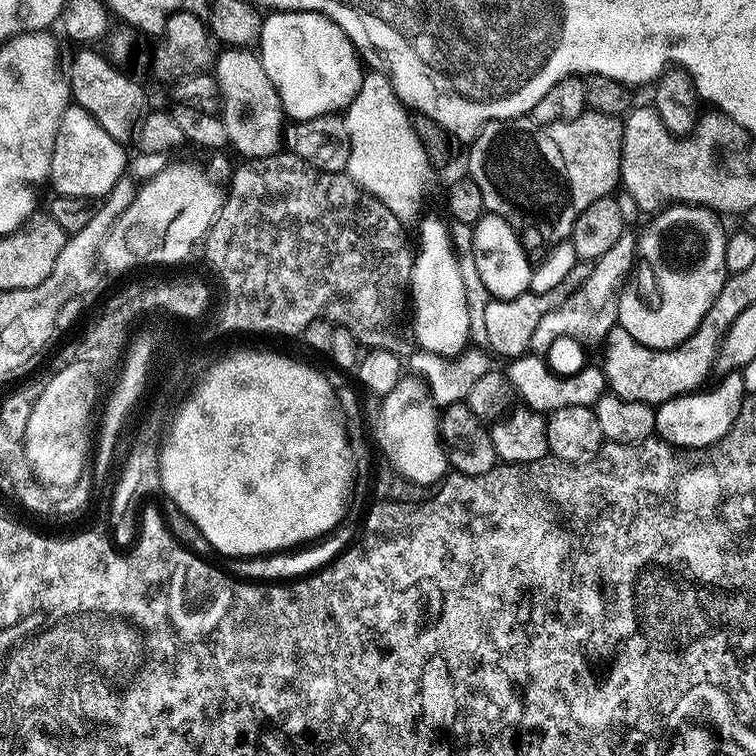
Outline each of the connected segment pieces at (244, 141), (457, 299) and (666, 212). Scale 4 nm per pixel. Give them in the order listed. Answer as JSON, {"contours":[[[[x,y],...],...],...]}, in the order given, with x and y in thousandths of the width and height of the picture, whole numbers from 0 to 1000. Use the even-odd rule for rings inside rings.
{"contours":[[[[295,65],[282,85],[280,99],[287,111],[291,155],[299,169],[302,189],[321,210],[340,212],[372,200],[374,189],[376,144],[362,108],[353,102],[344,75],[329,65]]],[[[561,291],[556,296],[556,328],[553,323],[553,332],[549,335],[545,347],[545,373],[542,377],[542,407],[548,414],[548,422],[545,426],[545,437],[550,442],[550,454],[562,466],[573,466],[579,471],[586,471],[591,474],[603,474],[610,470],[620,459],[622,452],[619,452],[619,443],[627,439],[624,433],[624,421],[622,418],[622,410],[619,409],[619,398],[622,393],[619,390],[619,378],[616,374],[616,360],[608,356],[608,344],[603,340],[603,328],[598,324],[598,312],[593,308],[593,302],[582,291]]],[[[890,269],[858,291],[844,317],[849,348],[820,388],[817,429],[849,458],[894,460],[918,442],[966,364],[958,353],[963,312],[948,282],[919,270]]]]}

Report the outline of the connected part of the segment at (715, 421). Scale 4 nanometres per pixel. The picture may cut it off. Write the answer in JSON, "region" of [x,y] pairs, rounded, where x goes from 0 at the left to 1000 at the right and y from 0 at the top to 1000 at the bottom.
{"region":[[[970,489],[951,500],[954,503],[943,513],[911,519],[909,524],[898,524],[872,536],[868,540],[866,575],[889,589],[890,594],[940,593],[944,585],[956,579],[966,563],[974,561],[987,520],[984,500],[978,491]]]}

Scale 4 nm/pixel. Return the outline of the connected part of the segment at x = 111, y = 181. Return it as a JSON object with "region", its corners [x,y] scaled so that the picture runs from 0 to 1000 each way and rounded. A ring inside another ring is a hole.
{"region":[[[98,135],[82,151],[77,161],[77,172],[71,183],[71,204],[66,209],[63,238],[69,254],[77,259],[93,262],[114,262],[127,267],[142,259],[157,238],[165,237],[164,221],[169,217],[169,206],[164,202],[165,192],[157,185],[146,183],[130,161],[114,146],[108,146]]]}

